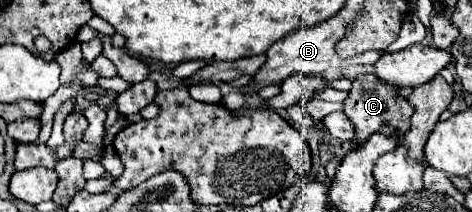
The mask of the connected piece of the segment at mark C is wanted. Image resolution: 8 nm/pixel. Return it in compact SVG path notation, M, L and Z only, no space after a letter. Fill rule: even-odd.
M361 74L353 80L353 88L343 100L343 106L345 106L347 118L357 128L357 144L363 144L373 132L403 136L409 130L409 118L413 114L413 106L409 106L409 102L403 96L399 96L397 90L399 88L381 82L373 74Z

